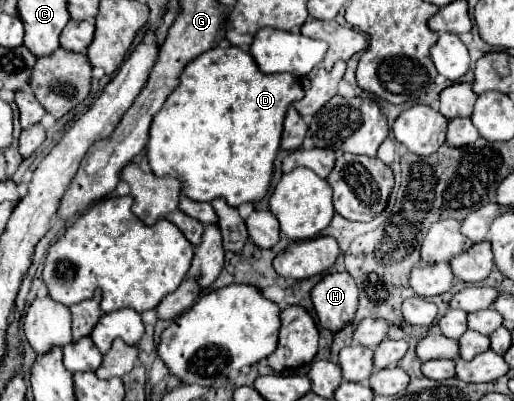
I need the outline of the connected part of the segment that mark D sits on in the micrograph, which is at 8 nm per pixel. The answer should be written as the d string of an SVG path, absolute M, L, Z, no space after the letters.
M214 47L210 53L196 57L190 67L182 71L180 87L170 93L166 105L154 117L148 141L148 161L152 173L158 177L172 175L180 181L182 193L194 201L212 201L224 197L228 205L254 203L262 199L270 187L276 151L280 149L282 123L288 107L302 99L304 91L298 77L290 73L264 75L254 57L240 47Z

